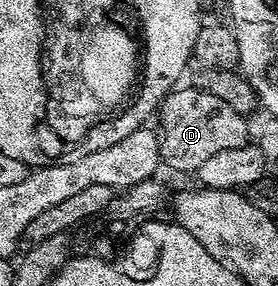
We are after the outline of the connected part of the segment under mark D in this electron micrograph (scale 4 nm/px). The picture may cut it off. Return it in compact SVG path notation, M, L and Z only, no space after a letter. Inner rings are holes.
M177 87L160 102L158 110L158 136L160 138L160 155L165 166L177 169L180 173L191 174L202 167L210 155L220 151L241 149L249 144L248 121L243 113L234 111L222 103L215 95L203 93L191 87Z

